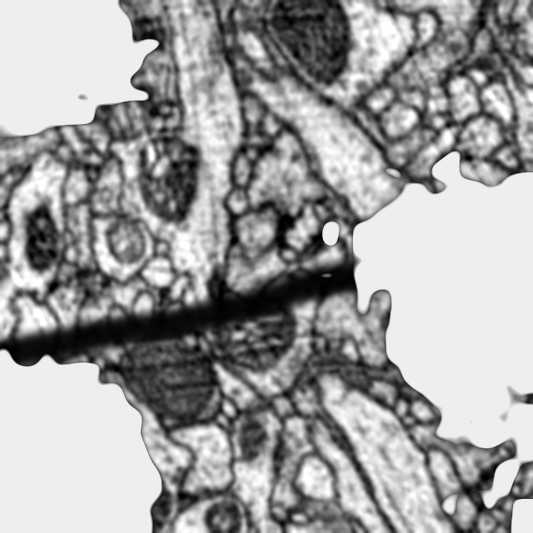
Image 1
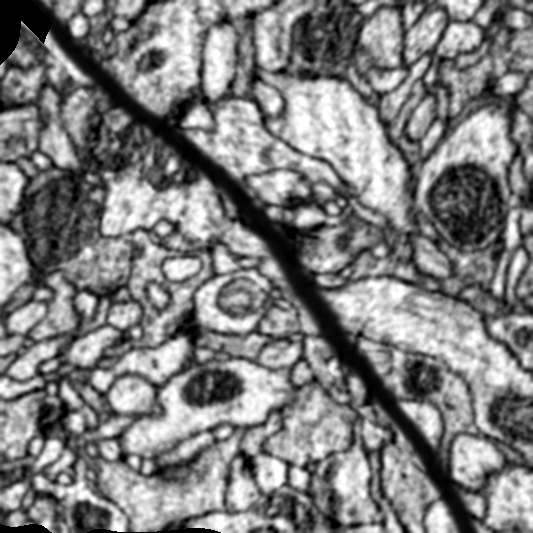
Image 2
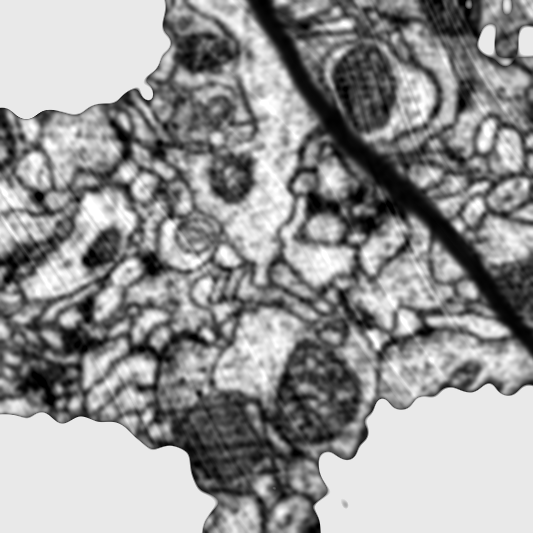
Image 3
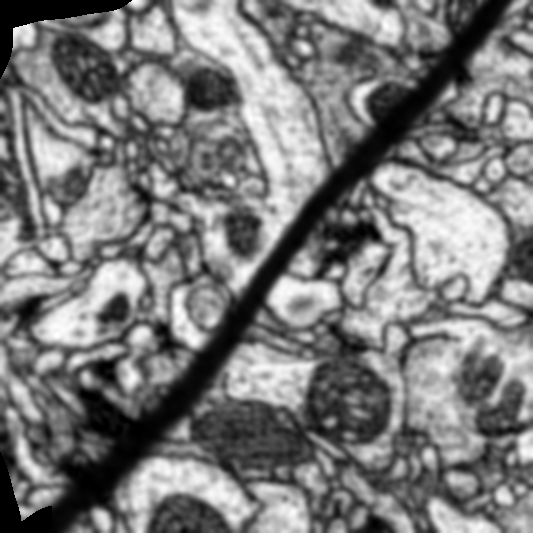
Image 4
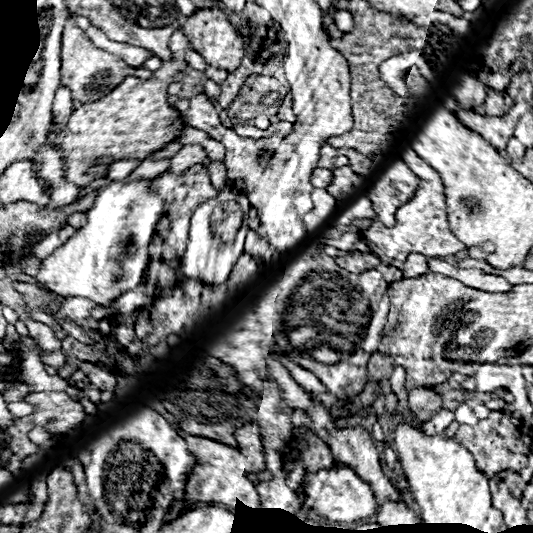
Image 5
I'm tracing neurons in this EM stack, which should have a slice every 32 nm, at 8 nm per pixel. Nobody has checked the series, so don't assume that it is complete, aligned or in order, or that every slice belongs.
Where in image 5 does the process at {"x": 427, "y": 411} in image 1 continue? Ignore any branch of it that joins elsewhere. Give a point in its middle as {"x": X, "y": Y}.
{"x": 465, "y": 416}

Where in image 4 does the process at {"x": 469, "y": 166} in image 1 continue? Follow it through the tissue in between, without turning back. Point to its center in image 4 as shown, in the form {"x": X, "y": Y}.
{"x": 527, "y": 204}

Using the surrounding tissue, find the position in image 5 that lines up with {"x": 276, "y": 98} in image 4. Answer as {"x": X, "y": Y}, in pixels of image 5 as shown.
{"x": 318, "y": 62}

